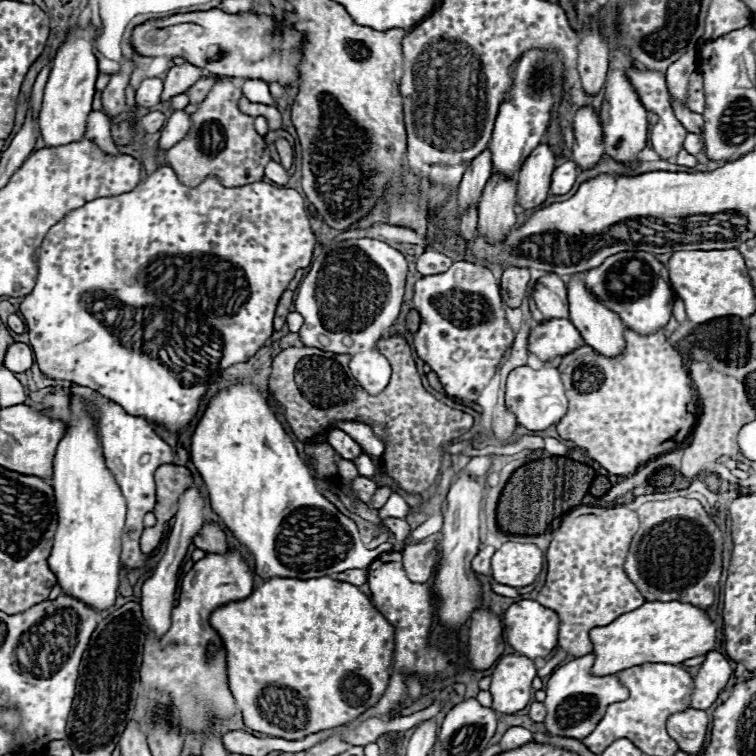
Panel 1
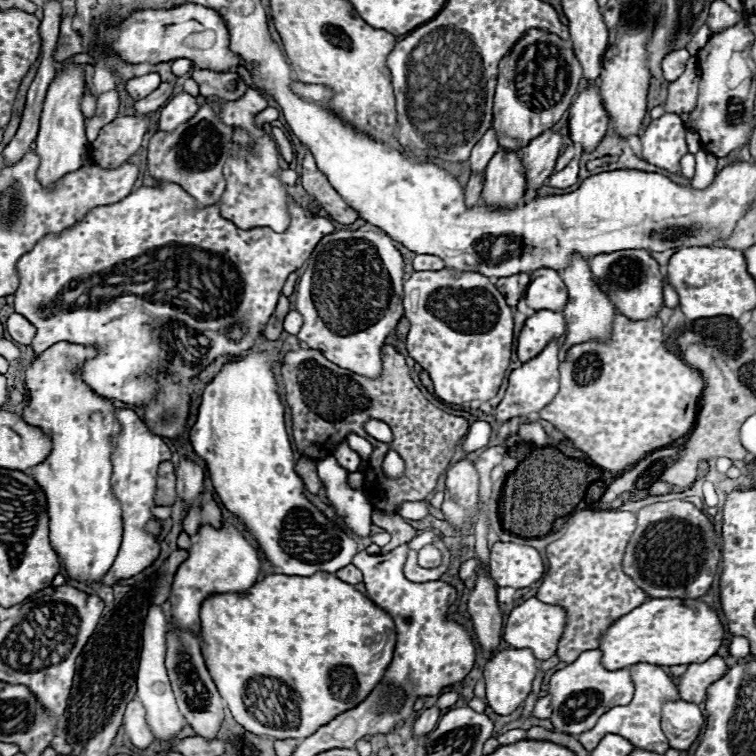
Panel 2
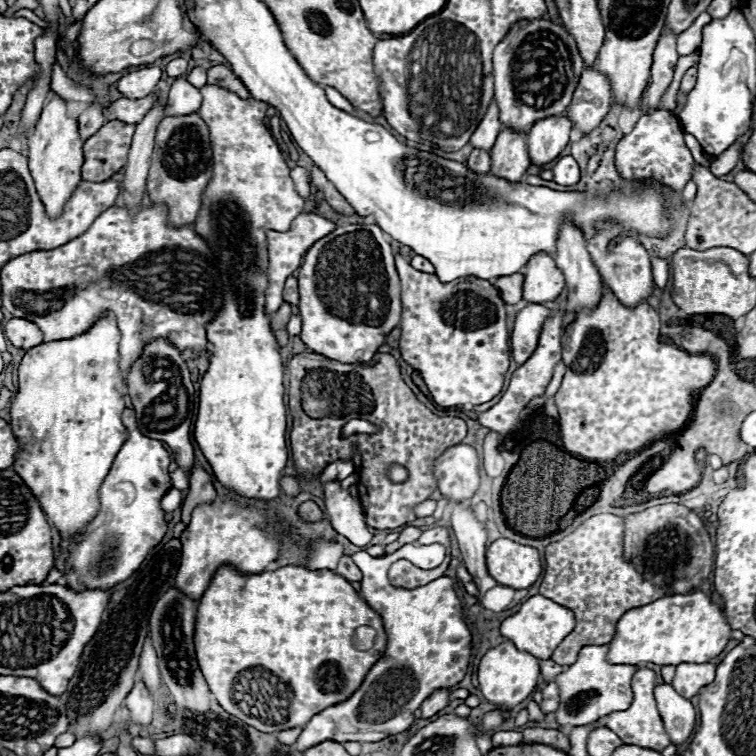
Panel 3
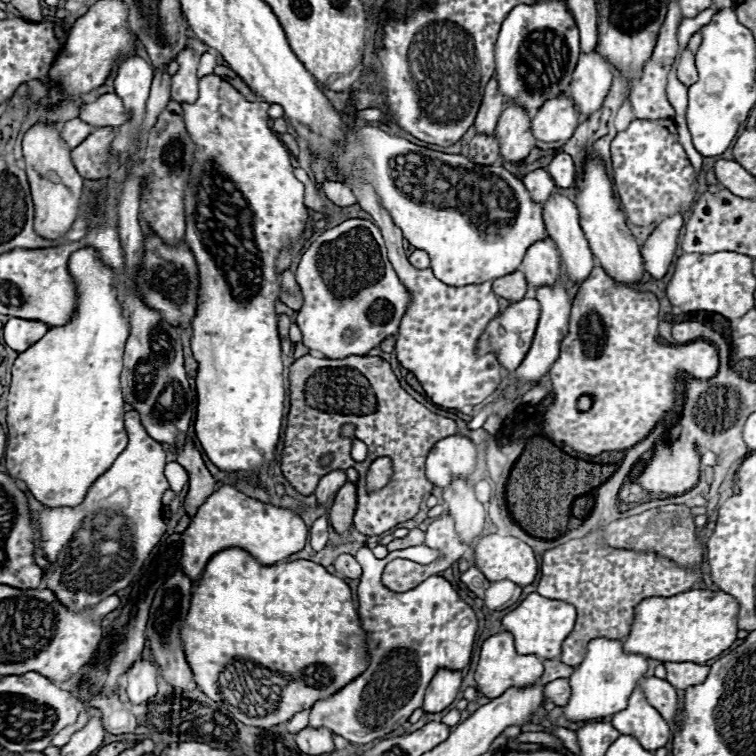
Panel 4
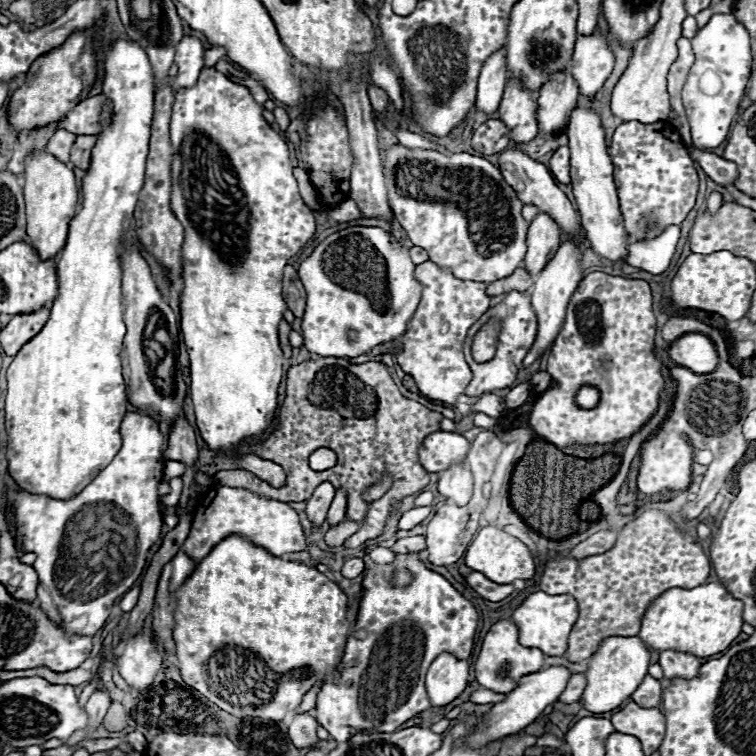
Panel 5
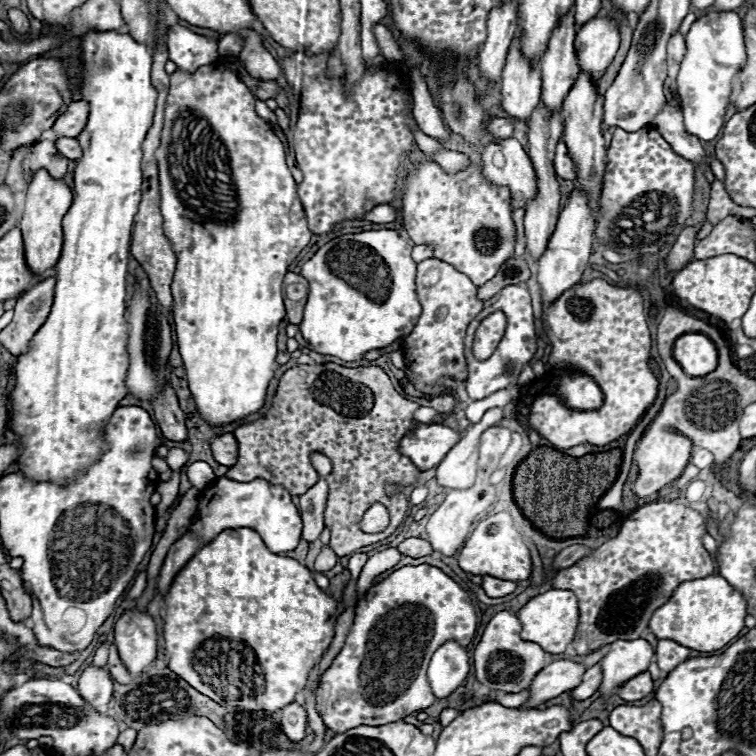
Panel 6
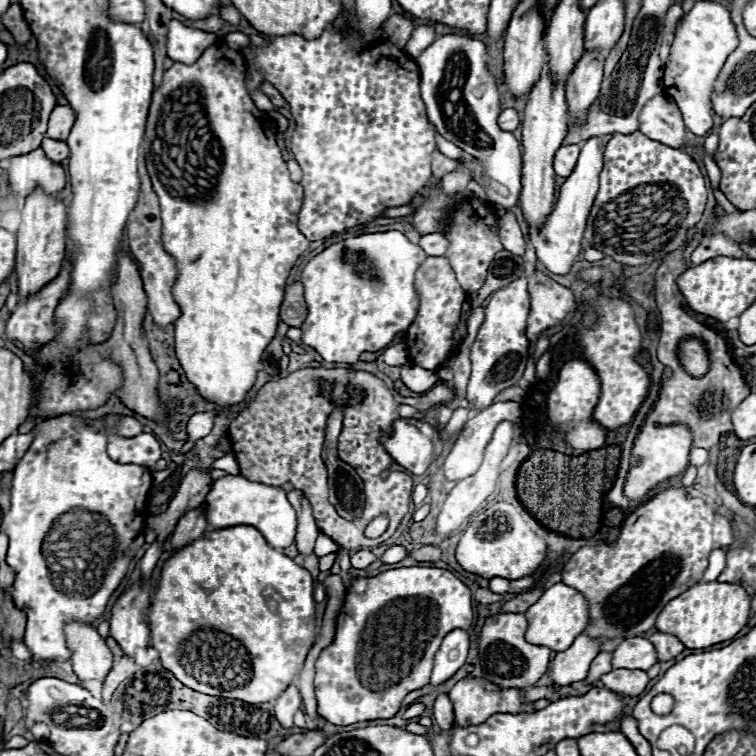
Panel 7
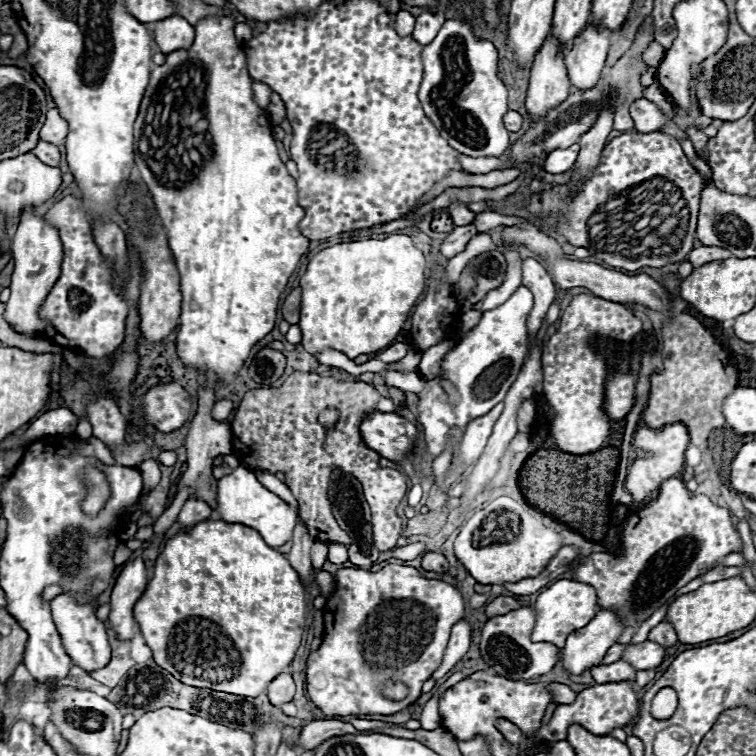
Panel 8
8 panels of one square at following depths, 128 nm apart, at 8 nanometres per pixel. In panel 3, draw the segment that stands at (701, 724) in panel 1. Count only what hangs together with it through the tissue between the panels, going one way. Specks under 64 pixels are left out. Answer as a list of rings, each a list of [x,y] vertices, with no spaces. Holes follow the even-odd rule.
[[[658,684],[654,696],[672,744],[680,746],[690,738],[696,726],[696,710],[692,702],[682,698],[670,684]]]

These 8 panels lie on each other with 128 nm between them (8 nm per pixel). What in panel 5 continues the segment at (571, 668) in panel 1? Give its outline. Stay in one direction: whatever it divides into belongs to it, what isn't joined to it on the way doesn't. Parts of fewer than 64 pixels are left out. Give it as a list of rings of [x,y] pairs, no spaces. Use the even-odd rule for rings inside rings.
[[[610,636],[600,642],[598,650],[592,654],[586,674],[586,688],[580,698],[582,708],[594,712],[594,714],[604,714],[620,708],[640,686],[642,678],[648,674],[650,666],[650,652],[648,648],[638,640],[638,636],[632,638],[622,638],[622,636]]]

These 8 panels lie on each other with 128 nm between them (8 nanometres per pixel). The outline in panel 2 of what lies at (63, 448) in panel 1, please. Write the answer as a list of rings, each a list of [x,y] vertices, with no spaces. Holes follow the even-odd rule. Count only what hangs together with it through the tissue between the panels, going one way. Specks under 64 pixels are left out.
[[[58,342],[52,348],[48,348],[42,356],[36,356],[36,360],[26,370],[26,386],[32,392],[32,398],[28,406],[22,410],[22,418],[28,424],[34,424],[42,428],[42,432],[50,432],[54,440],[54,448],[50,456],[38,464],[34,470],[30,470],[30,476],[38,480],[42,486],[46,500],[48,500],[48,514],[50,514],[50,544],[58,558],[62,560],[62,566],[70,580],[82,582],[86,586],[100,584],[110,566],[116,560],[116,554],[120,550],[122,542],[122,506],[118,498],[112,492],[112,436],[120,432],[120,426],[116,422],[116,408],[108,398],[98,396],[88,384],[84,384],[78,376],[78,364],[82,360],[88,360],[94,356],[94,348],[82,348],[78,344],[66,344]]]

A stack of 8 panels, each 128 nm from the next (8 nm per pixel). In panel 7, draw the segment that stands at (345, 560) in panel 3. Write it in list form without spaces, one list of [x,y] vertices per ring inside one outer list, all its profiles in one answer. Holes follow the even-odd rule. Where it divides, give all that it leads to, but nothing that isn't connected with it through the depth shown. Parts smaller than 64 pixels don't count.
[[[360,550],[360,552],[356,552],[356,554],[352,554],[352,568],[366,568],[366,566],[370,566],[372,562],[376,562],[378,558],[372,554],[372,552],[366,552],[366,550]]]

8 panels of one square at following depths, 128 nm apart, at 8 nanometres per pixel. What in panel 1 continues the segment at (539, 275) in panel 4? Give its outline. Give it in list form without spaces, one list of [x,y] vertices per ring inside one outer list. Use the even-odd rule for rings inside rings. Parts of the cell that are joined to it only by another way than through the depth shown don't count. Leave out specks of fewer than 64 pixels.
[[[548,274],[538,280],[536,290],[532,290],[530,296],[530,312],[536,322],[570,316],[568,290],[558,274]]]

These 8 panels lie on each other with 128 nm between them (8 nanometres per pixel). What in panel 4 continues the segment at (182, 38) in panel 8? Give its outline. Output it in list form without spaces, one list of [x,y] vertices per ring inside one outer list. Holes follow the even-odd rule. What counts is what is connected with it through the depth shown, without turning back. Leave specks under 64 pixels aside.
[[[186,48],[176,60],[180,62],[180,70],[172,76],[172,100],[178,104],[194,104],[198,100],[198,56]]]

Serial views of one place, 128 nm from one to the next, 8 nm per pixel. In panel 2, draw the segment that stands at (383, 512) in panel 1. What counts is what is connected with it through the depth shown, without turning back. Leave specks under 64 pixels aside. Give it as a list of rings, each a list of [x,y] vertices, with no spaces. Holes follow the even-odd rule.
[[[404,502],[402,508],[398,508],[396,512],[406,520],[422,520],[428,514],[426,506],[426,502]]]

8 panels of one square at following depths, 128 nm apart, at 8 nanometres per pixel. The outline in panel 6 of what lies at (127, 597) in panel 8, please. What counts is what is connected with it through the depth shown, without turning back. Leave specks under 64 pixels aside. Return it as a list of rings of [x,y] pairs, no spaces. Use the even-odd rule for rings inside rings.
[[[126,610],[114,628],[114,644],[130,674],[142,674],[156,660],[156,624],[146,612]]]

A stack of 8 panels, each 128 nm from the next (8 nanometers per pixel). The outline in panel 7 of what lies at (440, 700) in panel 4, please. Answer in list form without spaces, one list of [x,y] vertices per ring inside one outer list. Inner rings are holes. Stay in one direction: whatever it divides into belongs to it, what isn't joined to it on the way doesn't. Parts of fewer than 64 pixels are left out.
[[[454,630],[450,632],[444,640],[440,650],[434,656],[434,670],[432,670],[432,686],[440,686],[446,680],[450,680],[466,662],[470,648],[470,638],[468,632],[464,630]]]

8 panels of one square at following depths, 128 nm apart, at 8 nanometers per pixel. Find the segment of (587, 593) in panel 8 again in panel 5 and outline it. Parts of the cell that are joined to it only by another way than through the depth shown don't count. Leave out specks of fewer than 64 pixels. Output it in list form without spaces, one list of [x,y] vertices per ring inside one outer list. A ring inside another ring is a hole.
[[[534,592],[530,594],[514,612],[512,622],[518,626],[520,644],[526,648],[538,648],[546,656],[562,656],[568,646],[568,634],[578,620],[578,606],[576,600],[568,594],[546,594]]]

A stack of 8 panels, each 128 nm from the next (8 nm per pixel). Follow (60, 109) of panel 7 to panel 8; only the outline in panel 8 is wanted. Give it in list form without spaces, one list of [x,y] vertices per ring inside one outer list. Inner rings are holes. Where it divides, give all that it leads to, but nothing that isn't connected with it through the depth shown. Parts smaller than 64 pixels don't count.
[[[56,108],[48,110],[46,114],[46,124],[40,130],[40,140],[50,140],[50,144],[62,144],[68,132],[68,124],[66,120],[60,116],[60,112]]]

